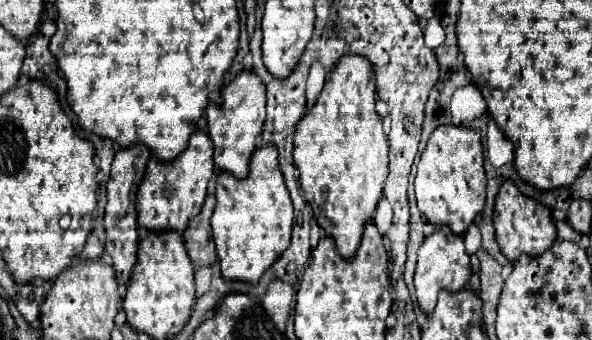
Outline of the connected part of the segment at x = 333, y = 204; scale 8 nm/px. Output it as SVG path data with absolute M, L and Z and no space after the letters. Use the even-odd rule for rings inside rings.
M344 55L330 73L318 101L306 111L294 135L294 167L300 173L304 199L314 211L316 223L334 239L338 253L352 259L360 247L360 239L368 221L372 221L388 177L388 139L376 113L376 79L368 59L360 55Z

